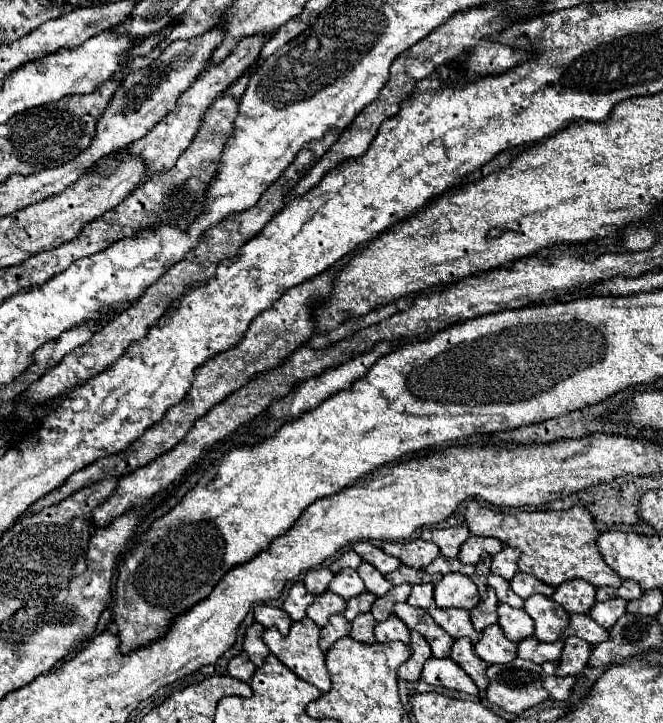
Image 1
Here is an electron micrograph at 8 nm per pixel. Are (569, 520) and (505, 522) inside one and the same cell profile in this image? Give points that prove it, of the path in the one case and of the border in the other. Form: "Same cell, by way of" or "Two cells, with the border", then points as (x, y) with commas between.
Same cell, by way of (560, 528), (551, 526), (509, 531)

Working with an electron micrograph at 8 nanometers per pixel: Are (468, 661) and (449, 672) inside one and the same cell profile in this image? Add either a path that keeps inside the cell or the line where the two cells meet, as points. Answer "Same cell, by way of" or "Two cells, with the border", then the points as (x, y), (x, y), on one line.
Two cells, with the border (448, 658), (451, 658), (469, 675), (475, 682), (475, 685), (477, 685), (481, 696)

